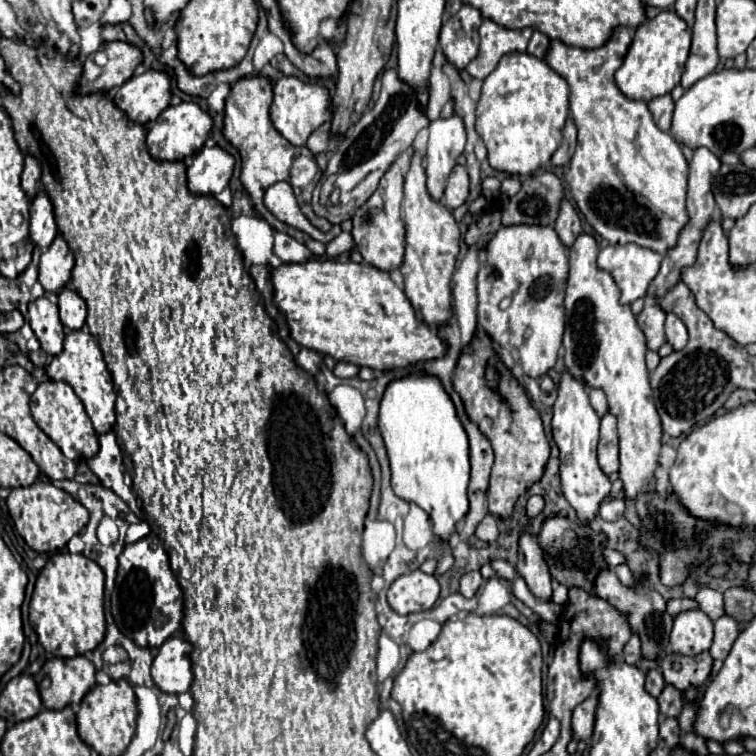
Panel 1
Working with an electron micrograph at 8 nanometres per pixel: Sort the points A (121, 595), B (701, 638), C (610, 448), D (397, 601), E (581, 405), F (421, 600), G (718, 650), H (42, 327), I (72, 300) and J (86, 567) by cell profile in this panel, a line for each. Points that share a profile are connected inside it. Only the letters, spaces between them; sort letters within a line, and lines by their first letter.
A
B
C
D F
E
G
H
I
J

